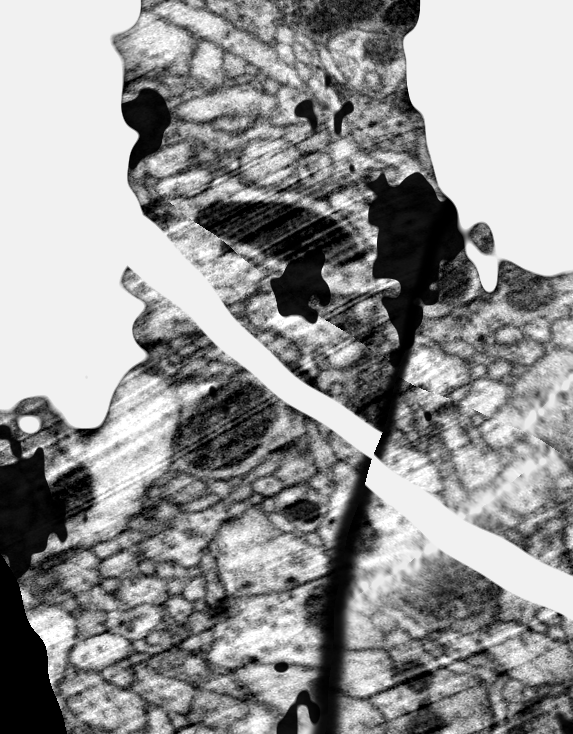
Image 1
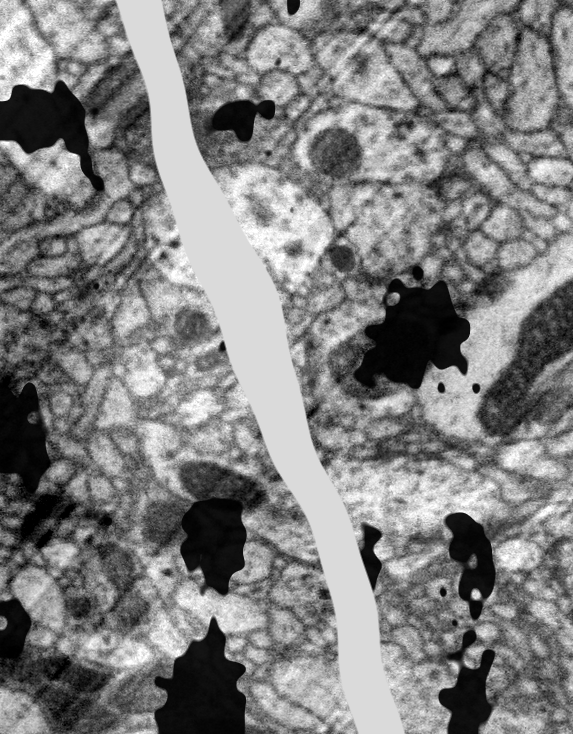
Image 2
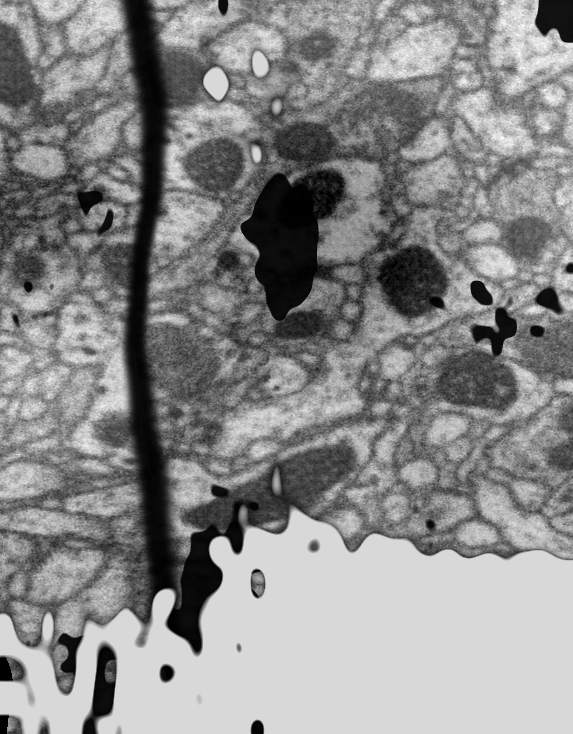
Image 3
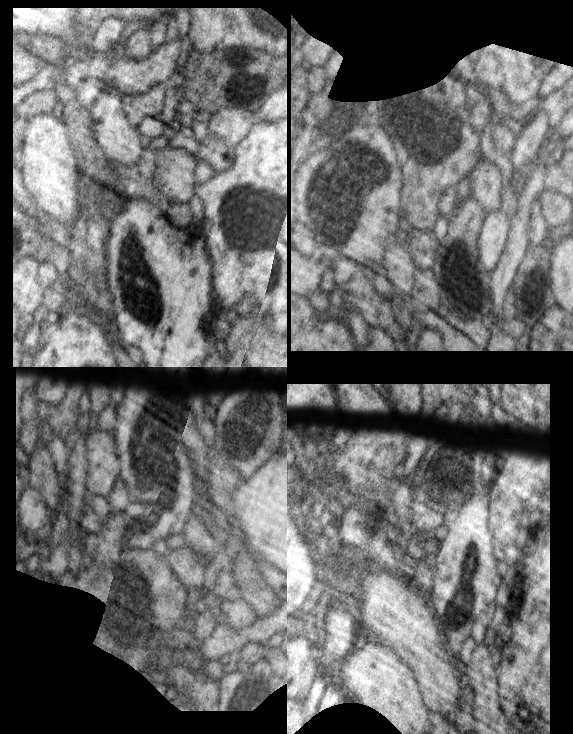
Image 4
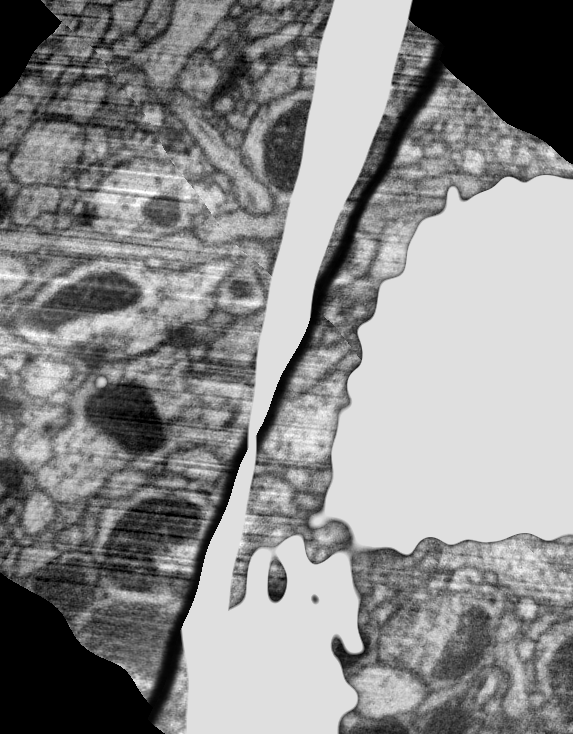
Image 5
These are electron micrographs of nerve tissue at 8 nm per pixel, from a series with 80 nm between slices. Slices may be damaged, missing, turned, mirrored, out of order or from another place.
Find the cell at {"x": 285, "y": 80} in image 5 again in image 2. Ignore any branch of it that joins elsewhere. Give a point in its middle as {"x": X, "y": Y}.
{"x": 505, "y": 224}

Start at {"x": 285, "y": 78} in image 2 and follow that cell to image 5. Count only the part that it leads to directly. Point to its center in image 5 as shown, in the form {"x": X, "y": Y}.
{"x": 32, "y": 201}

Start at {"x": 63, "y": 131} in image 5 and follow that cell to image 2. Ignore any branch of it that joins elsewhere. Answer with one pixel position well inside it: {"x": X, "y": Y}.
{"x": 276, "y": 47}

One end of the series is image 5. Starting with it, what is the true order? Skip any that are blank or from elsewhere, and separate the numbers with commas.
5, 4, 3, 1, 2

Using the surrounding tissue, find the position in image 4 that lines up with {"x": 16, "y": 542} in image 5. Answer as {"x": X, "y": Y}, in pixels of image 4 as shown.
{"x": 295, "y": 37}

